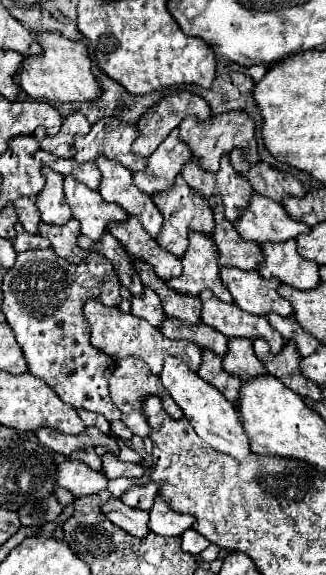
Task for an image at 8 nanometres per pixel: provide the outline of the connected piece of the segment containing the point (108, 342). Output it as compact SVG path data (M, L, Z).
M87 300L85 302L85 318L91 326L91 344L109 354L111 358L119 360L123 356L135 356L135 358L141 358L153 374L159 374L161 372L161 366L163 366L163 360L167 356L179 356L183 358L189 368L193 372L199 370L199 364L201 364L201 348L197 344L193 344L191 340L169 340L165 338L157 328L153 328L147 320L143 318L137 318L133 316L131 312L121 312L117 306L105 306L105 304L99 304L99 300Z

